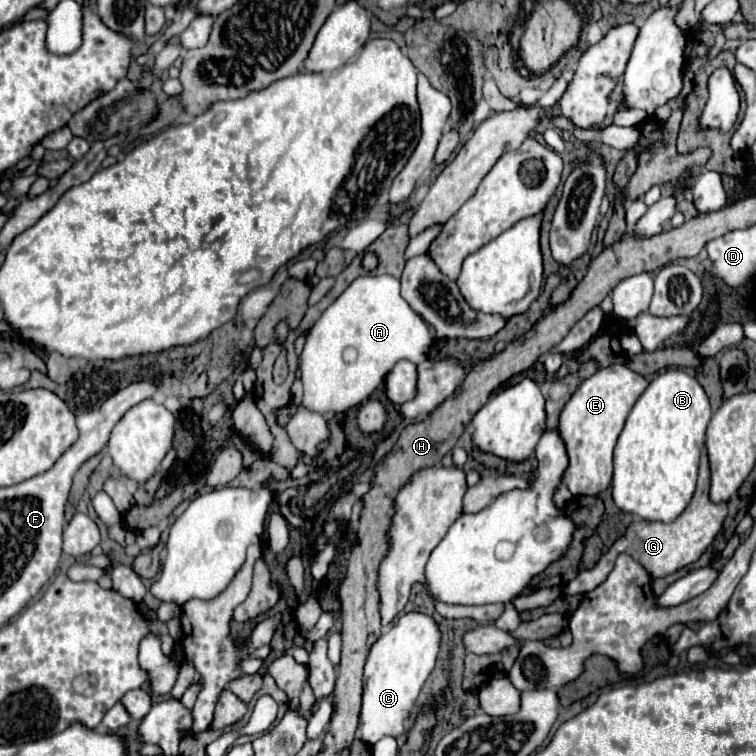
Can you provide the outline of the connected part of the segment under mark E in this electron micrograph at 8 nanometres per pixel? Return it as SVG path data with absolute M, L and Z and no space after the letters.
M623 364L599 368L591 378L583 380L565 404L557 432L567 448L569 464L563 474L563 484L573 496L597 496L613 478L613 448L623 430L625 418L633 404L647 388L647 380Z

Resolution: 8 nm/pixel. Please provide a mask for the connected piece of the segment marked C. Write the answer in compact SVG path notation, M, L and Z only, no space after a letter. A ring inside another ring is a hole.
M403 614L395 620L393 628L387 628L381 638L371 646L365 676L363 676L363 706L359 716L359 738L373 746L383 736L399 738L405 734L407 720L415 714L415 702L419 692L435 666L439 652L441 632L431 616Z

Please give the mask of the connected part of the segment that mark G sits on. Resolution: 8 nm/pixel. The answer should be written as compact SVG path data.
M701 454L701 466L699 466L699 482L697 482L697 490L689 502L689 506L683 510L683 514L665 524L665 522L649 522L649 520L635 520L633 524L629 524L625 536L621 536L611 550L595 564L595 568L591 570L583 570L581 572L581 580L579 576L575 576L567 586L565 586L565 594L573 596L573 594L585 594L587 590L579 590L579 588L595 588L599 582L603 580L603 562L613 562L617 554L625 552L629 556L633 556L633 560L637 560L651 578L665 578L669 574L675 574L677 570L693 564L699 560L699 556L707 550L707 546L715 540L717 532L721 530L721 524L727 516L727 504L713 504L709 500L709 464L707 464L707 454Z

